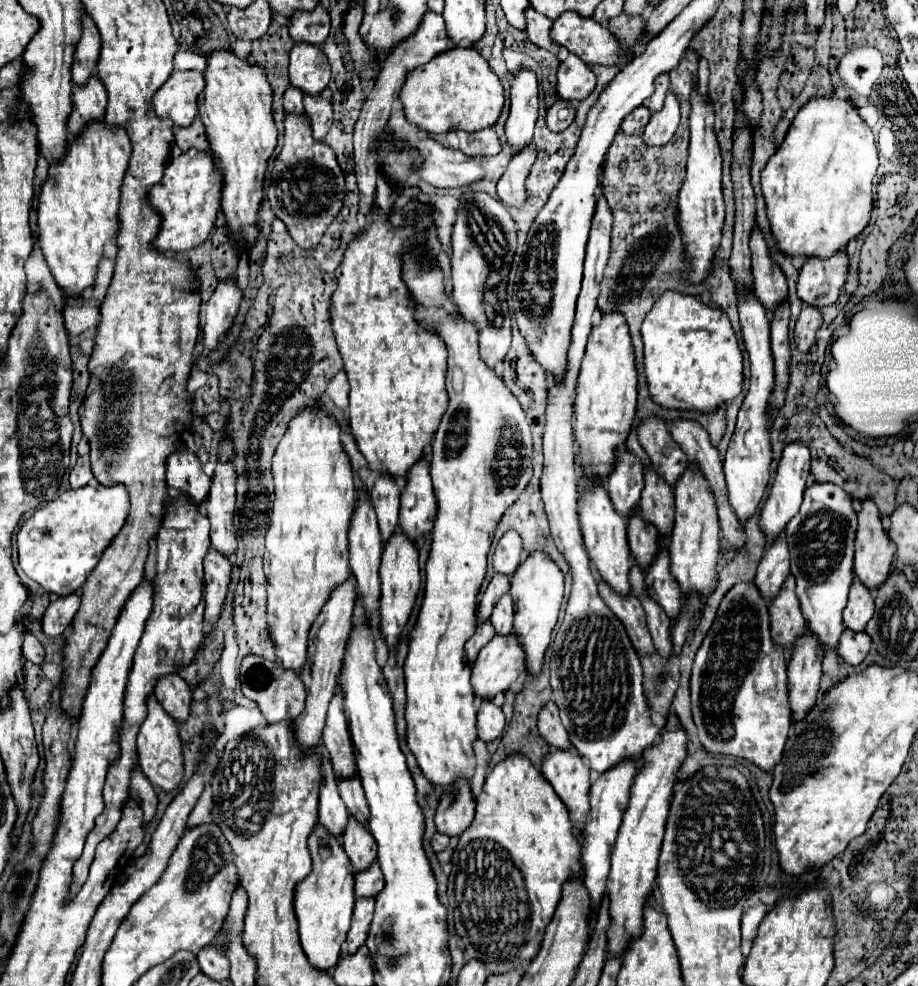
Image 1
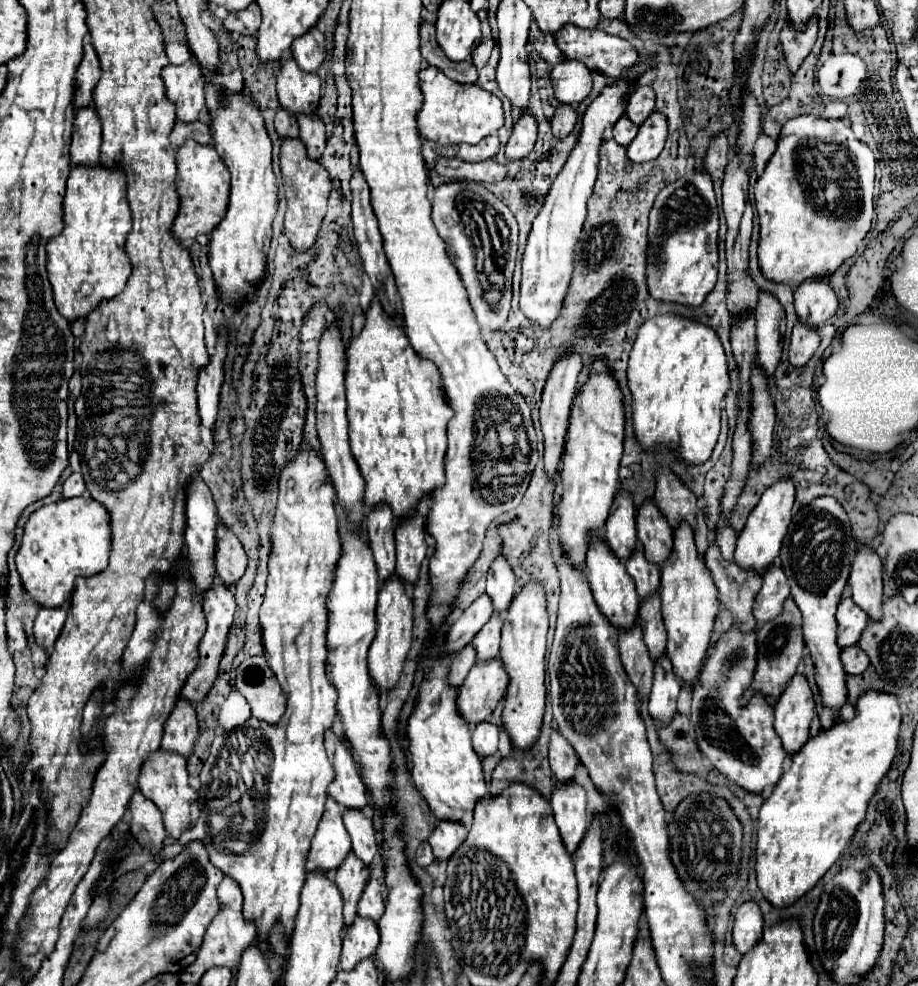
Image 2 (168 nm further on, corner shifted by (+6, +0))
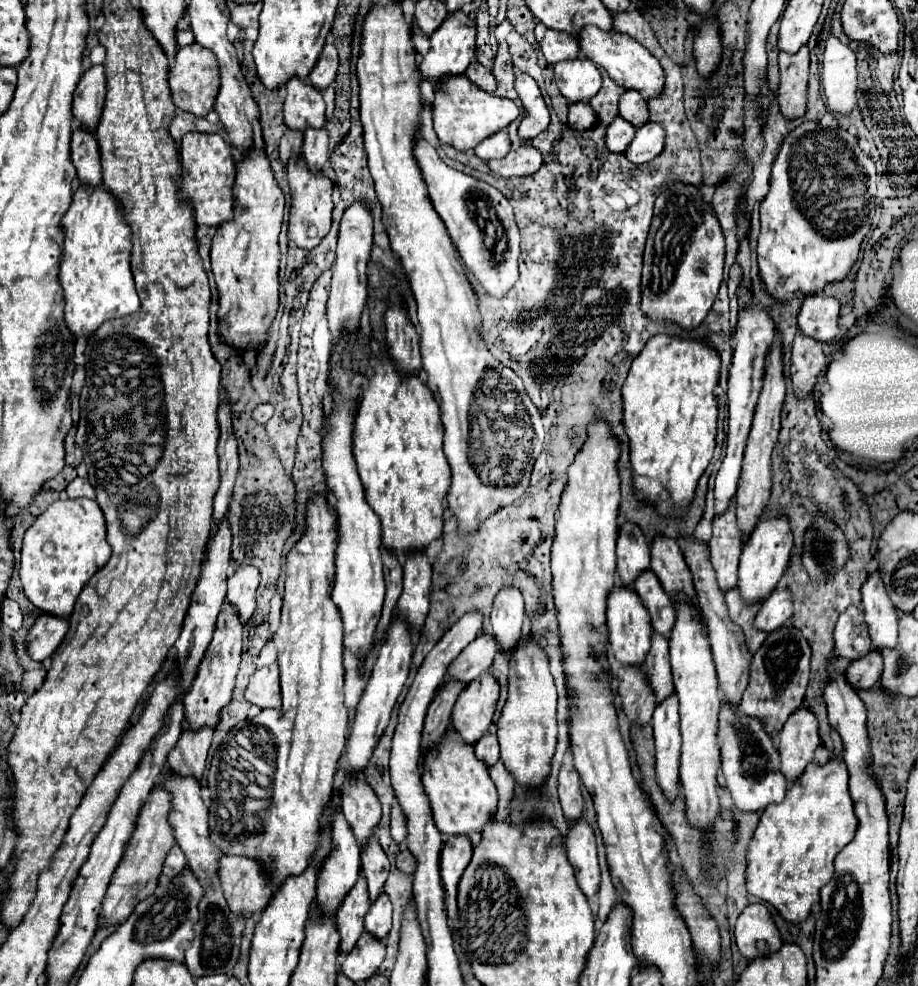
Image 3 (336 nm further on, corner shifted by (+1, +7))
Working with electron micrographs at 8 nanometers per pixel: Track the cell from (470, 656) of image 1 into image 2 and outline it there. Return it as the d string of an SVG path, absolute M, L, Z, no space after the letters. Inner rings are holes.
M466 645L460 653L456 653L456 657L454 657L454 661L452 661L450 675L448 675L450 685L460 687L462 681L464 681L464 677L468 675L468 671L472 669L474 663L476 663L476 657L474 657L474 645Z

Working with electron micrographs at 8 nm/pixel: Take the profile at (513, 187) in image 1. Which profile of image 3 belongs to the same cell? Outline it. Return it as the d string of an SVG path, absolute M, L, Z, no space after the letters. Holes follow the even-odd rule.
M521 74L515 78L515 90L525 110L525 116L519 124L519 136L531 140L549 126L549 110L537 82L529 74Z

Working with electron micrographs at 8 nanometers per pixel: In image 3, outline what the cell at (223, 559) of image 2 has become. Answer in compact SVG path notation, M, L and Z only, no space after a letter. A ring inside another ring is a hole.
M241 566L235 570L235 574L229 578L229 588L227 588L227 600L239 614L241 622L249 622L257 602L255 602L255 592L259 586L259 570L253 566Z

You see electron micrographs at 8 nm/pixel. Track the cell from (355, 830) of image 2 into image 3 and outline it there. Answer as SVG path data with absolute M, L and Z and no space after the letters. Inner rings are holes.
M371 838L369 844L363 848L361 870L369 884L369 900L375 902L375 898L379 898L383 884L387 880L387 874L389 874L389 860L387 860L385 852L381 850L377 838Z

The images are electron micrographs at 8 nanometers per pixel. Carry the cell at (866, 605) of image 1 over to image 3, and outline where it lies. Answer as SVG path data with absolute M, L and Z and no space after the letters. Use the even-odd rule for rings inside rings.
M849 606L837 620L835 632L835 652L841 658L857 660L871 650L871 638L867 634L867 624L863 620L863 610L859 606Z

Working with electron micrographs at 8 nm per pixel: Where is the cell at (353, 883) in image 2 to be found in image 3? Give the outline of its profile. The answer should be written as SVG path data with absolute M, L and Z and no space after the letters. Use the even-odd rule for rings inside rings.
M361 874L357 884L353 886L353 890L345 896L343 906L335 914L337 932L341 936L339 952L351 952L353 946L357 944L357 940L361 938L363 918L365 918L369 906L371 906L371 902L369 902L369 894L367 894L367 882Z

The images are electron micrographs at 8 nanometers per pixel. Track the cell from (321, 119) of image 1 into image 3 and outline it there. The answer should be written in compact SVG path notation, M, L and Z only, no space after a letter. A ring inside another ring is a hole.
M305 130L303 160L311 172L321 172L329 162L329 138L325 130Z

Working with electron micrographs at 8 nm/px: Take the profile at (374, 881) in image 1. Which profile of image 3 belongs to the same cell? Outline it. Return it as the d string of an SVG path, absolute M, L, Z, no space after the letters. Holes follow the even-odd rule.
M381 894L365 916L365 932L377 940L383 940L391 930L391 902L387 894Z

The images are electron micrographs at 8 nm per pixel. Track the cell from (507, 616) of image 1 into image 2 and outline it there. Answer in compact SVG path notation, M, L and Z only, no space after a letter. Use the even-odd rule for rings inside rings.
M492 613L490 621L474 635L472 645L476 647L478 661L486 661L486 659L498 657L498 651L500 651L500 629L502 629L502 615L500 613Z

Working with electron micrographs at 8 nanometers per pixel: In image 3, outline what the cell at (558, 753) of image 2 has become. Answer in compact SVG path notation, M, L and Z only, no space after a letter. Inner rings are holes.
M565 766L561 768L561 772L559 772L559 800L561 800L563 814L569 820L569 824L583 816L583 798L581 798L579 782L581 782L581 778L577 772L569 772Z

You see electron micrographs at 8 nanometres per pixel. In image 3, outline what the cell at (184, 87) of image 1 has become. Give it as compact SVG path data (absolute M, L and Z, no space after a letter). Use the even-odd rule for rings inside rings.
M189 44L177 52L175 66L169 74L169 88L173 94L173 102L177 108L193 112L197 118L205 118L213 108L217 92L219 92L219 64L215 54L199 44Z

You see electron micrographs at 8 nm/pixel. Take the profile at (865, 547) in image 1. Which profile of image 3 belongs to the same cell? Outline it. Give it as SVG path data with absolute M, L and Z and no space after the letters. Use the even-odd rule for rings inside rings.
M875 572L869 576L861 588L863 592L863 612L865 622L869 626L869 636L875 650L883 648L895 648L897 646L897 610L891 604L885 586L881 582L881 576Z

